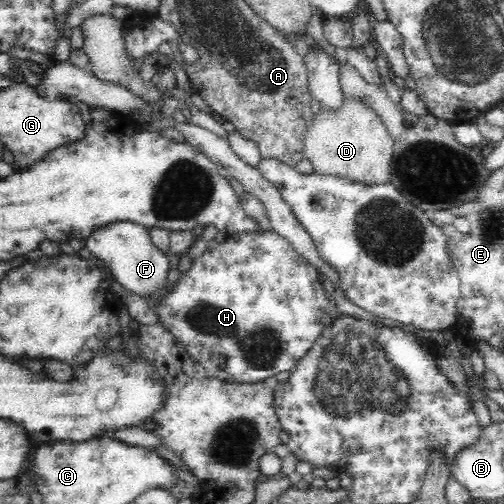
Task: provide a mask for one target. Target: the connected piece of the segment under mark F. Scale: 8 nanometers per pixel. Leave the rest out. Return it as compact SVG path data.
M129 222L110 224L92 233L85 241L85 247L92 253L92 261L102 260L108 266L110 274L122 288L153 305L152 296L168 282L170 260L166 253L152 245L148 231L139 224Z

